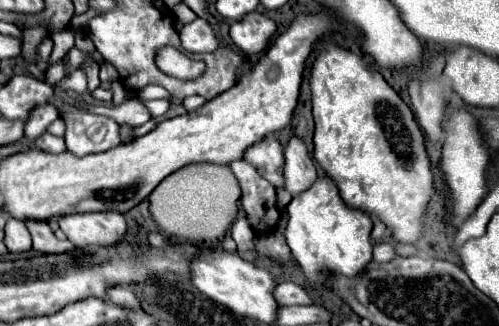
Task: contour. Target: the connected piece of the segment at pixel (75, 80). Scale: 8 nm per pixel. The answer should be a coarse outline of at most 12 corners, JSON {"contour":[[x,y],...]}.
{"contour":[[80,68],[59,82],[63,90],[87,92],[87,76]]}

